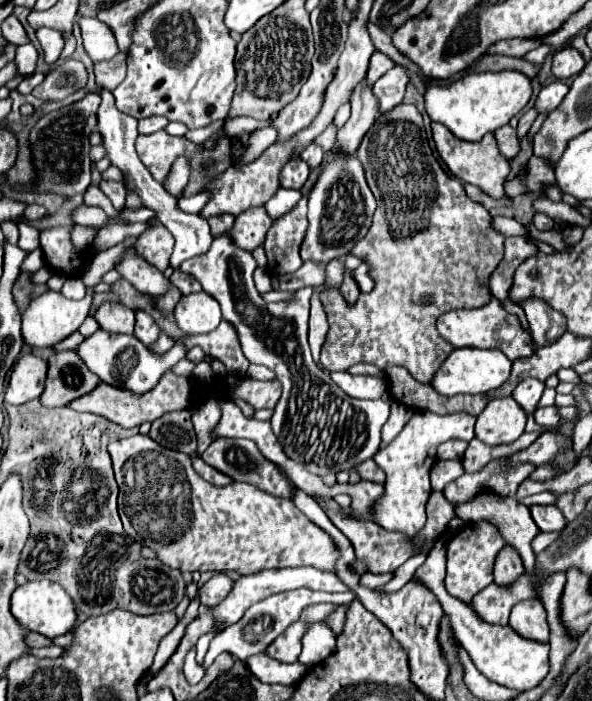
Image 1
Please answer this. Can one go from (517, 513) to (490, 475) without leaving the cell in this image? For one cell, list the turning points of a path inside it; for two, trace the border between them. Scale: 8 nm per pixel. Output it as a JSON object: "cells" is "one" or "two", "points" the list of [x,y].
{"cells":"two","points":[[455,507],[474,500],[482,493],[490,493],[501,498],[515,497]]}

